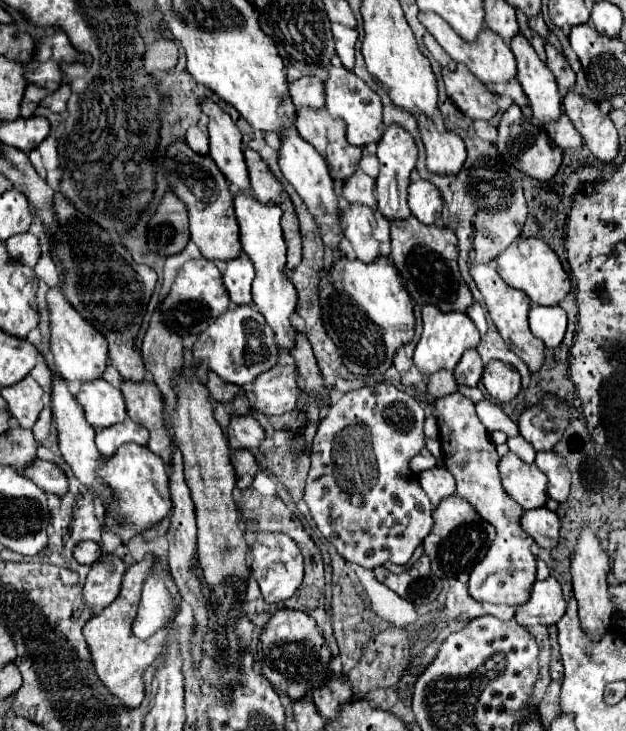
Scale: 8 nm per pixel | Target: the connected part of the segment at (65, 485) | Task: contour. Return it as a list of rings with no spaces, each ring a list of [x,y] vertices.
[[[35,460],[25,472],[27,478],[31,478],[41,490],[45,490],[47,494],[55,494],[55,496],[65,496],[69,490],[69,482],[65,472],[47,460]]]

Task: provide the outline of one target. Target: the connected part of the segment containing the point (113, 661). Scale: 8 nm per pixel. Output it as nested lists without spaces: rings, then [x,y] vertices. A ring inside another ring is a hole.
[[[147,554],[143,562],[137,562],[135,566],[131,566],[121,582],[121,592],[119,596],[107,606],[103,608],[101,614],[95,614],[85,626],[83,626],[83,636],[91,654],[91,662],[95,666],[95,674],[99,678],[99,682],[103,682],[103,686],[109,690],[109,694],[113,698],[117,698],[121,702],[123,708],[137,708],[145,696],[145,688],[143,688],[143,672],[155,662],[155,658],[161,652],[161,646],[165,642],[165,632],[157,632],[155,636],[151,636],[149,640],[139,640],[133,632],[131,632],[131,624],[135,620],[137,614],[137,606],[139,598],[141,598],[141,584],[147,578],[147,574],[151,572],[153,566],[153,558]]]

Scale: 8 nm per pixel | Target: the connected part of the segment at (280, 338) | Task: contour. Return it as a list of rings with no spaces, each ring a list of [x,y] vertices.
[[[237,194],[235,196],[235,214],[239,222],[239,238],[243,252],[251,258],[255,264],[255,280],[253,280],[253,304],[263,314],[265,322],[275,332],[275,344],[279,352],[291,352],[295,346],[297,332],[291,326],[291,316],[297,306],[297,292],[295,286],[285,276],[285,240],[281,234],[279,218],[281,210],[271,204],[261,204],[249,194]]]

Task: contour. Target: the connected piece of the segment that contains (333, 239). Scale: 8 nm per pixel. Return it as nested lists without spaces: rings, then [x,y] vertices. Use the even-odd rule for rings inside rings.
[[[285,128],[281,132],[281,150],[279,150],[279,168],[287,182],[297,190],[297,194],[303,198],[303,202],[309,206],[309,212],[315,216],[317,224],[321,226],[321,236],[325,246],[335,248],[339,246],[339,240],[343,238],[341,226],[339,226],[339,204],[337,196],[333,192],[333,178],[329,176],[325,160],[319,156],[319,152],[313,150],[309,142],[305,142],[295,128]]]

